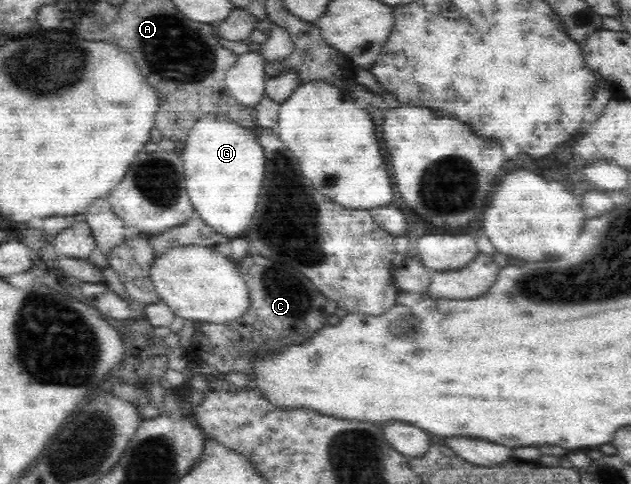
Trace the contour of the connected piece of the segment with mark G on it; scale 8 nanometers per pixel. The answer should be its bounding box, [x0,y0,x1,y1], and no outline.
[181,114,263,236]

